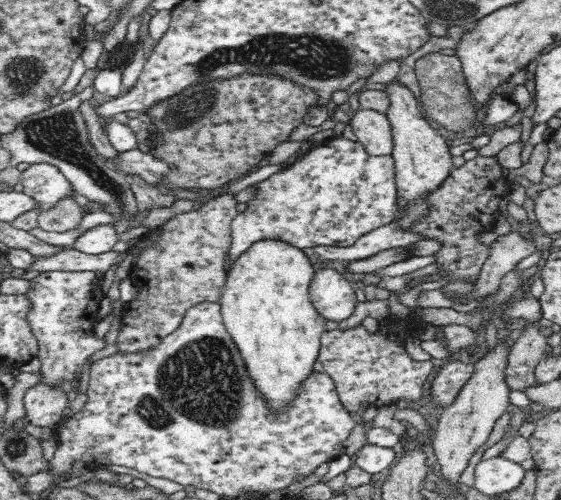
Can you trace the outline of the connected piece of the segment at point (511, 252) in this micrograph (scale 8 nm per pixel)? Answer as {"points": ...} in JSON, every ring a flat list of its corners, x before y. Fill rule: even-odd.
{"points":[[521,231,499,235,489,248,489,258,482,267,475,290,469,293,469,297,484,299,497,294,501,279,514,270,523,258,535,251,534,241,525,239]]}

